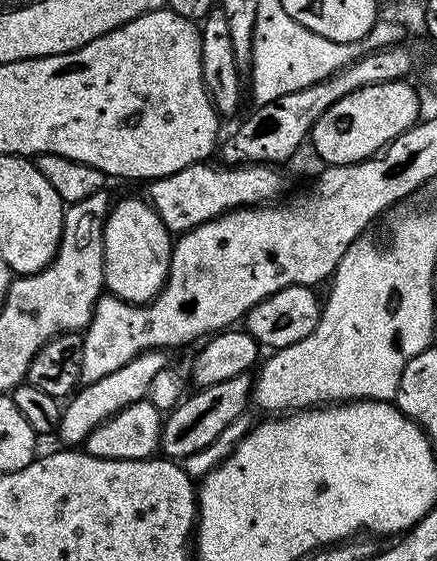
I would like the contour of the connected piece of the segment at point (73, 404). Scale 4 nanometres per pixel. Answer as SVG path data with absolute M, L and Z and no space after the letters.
M162 350L142 352L132 362L124 362L120 370L112 370L105 378L96 378L96 382L82 384L74 395L65 401L61 416L56 427L56 436L63 440L66 446L85 445L88 434L96 430L108 418L112 418L120 410L146 399L148 385L160 370L168 367L167 353Z

